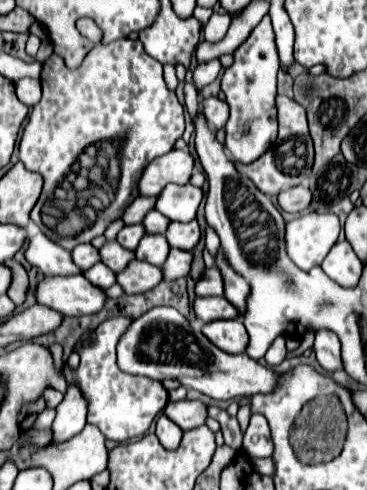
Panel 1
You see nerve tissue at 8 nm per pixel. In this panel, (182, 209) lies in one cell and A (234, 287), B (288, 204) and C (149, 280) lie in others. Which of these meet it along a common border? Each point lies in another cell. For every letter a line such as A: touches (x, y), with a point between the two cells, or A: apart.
A: apart
B: apart
C: apart

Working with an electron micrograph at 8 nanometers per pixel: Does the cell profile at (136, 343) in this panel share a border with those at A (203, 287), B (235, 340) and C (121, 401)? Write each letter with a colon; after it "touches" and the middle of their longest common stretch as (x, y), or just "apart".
A: apart
B: touches (218, 346)
C: touches (128, 372)

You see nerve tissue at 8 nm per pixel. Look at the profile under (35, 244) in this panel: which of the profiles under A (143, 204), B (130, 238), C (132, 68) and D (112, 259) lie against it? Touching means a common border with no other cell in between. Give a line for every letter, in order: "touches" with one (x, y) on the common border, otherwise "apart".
A: apart
B: apart
C: touches (52, 240)
D: apart

